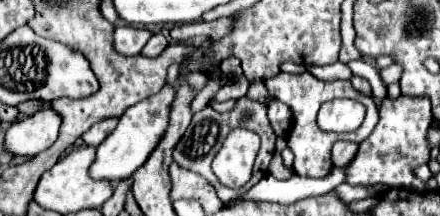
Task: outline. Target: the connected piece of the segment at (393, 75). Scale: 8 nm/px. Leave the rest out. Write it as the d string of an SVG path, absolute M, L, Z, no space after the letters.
M391 64L389 68L383 68L381 70L381 80L385 82L385 86L391 86L393 82L397 82L401 78L401 66L399 64Z

